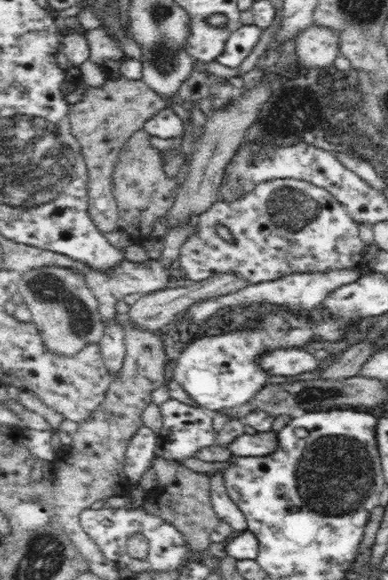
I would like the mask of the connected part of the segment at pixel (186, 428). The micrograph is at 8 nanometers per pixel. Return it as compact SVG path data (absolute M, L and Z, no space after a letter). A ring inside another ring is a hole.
M170 398L160 405L162 428L158 432L156 457L179 463L183 459L194 457L203 447L211 447L216 443L216 432L213 428L214 411L187 405L179 400Z

